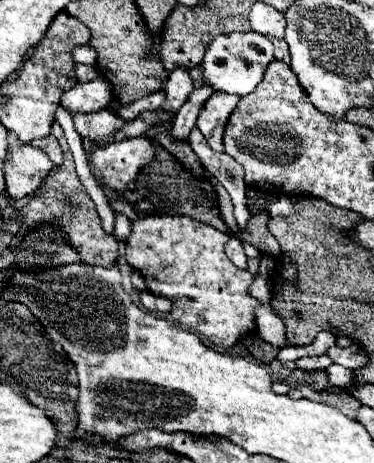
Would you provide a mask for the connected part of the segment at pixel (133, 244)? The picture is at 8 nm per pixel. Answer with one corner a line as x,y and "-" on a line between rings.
144,216
132,222
132,234
126,240
126,262
138,270
152,294
172,300
170,316
184,324
188,330
212,340
212,344
222,346
224,350
232,348
238,338
254,334
254,310
260,306
256,298
248,294
248,286
254,276
248,270
236,268
224,254
224,244
230,240
230,234
224,234
208,224
200,224
184,216

